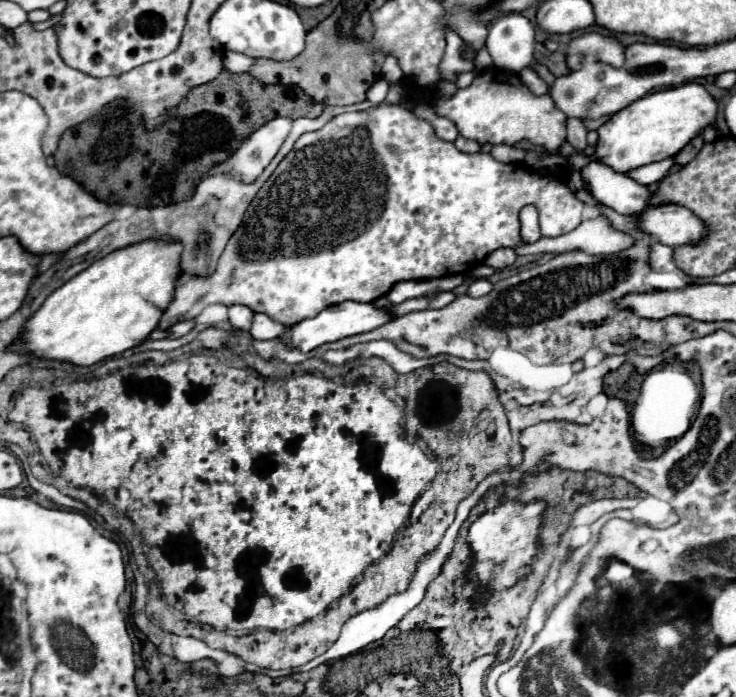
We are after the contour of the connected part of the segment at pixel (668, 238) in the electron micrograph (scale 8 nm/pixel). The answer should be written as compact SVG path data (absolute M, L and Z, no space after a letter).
M678 204L648 208L640 214L638 228L656 236L668 246L698 244L710 234L710 228L704 220L700 220L692 210Z

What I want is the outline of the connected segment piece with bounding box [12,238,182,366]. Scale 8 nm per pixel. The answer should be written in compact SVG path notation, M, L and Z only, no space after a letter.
M142 240L108 256L96 260L90 268L68 280L62 288L54 290L42 308L26 322L26 330L20 340L12 346L16 352L32 352L40 358L54 358L72 362L78 366L90 366L104 358L122 354L140 342L144 342L152 330L156 330L162 312L170 306L174 298L174 288L180 278L180 256L182 244L174 240Z

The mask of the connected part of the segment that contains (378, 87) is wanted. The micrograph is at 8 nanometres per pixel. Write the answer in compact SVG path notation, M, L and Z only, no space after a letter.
M380 78L380 80L376 80L376 82L370 86L366 98L368 98L372 104L382 104L382 102L386 100L386 94L388 94L388 82L386 82L384 78Z

